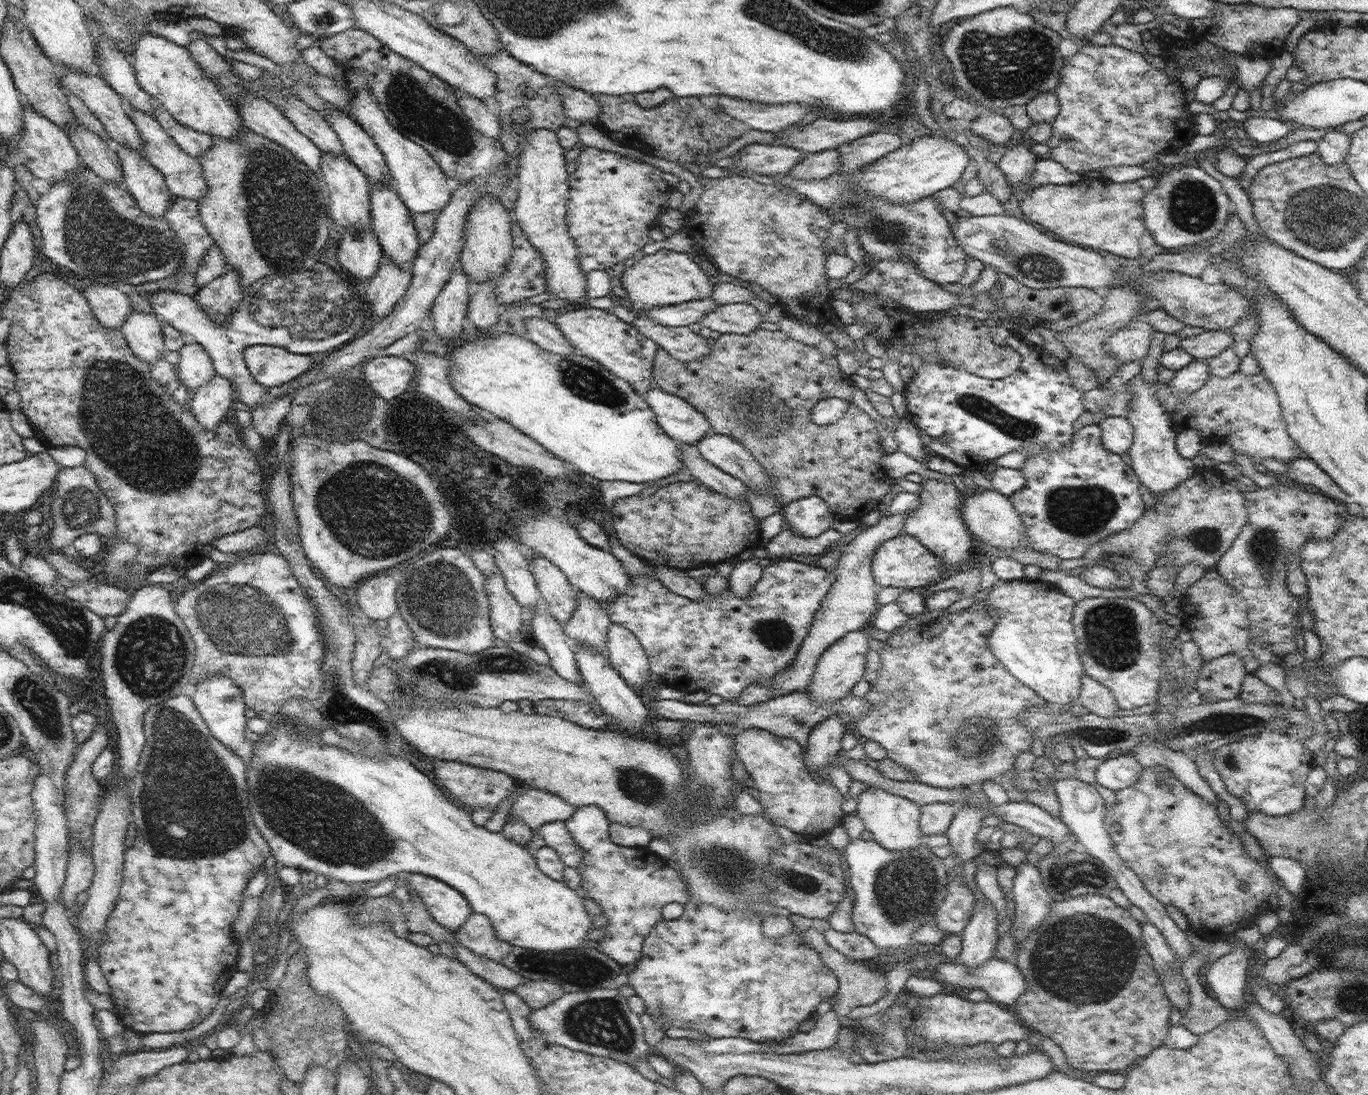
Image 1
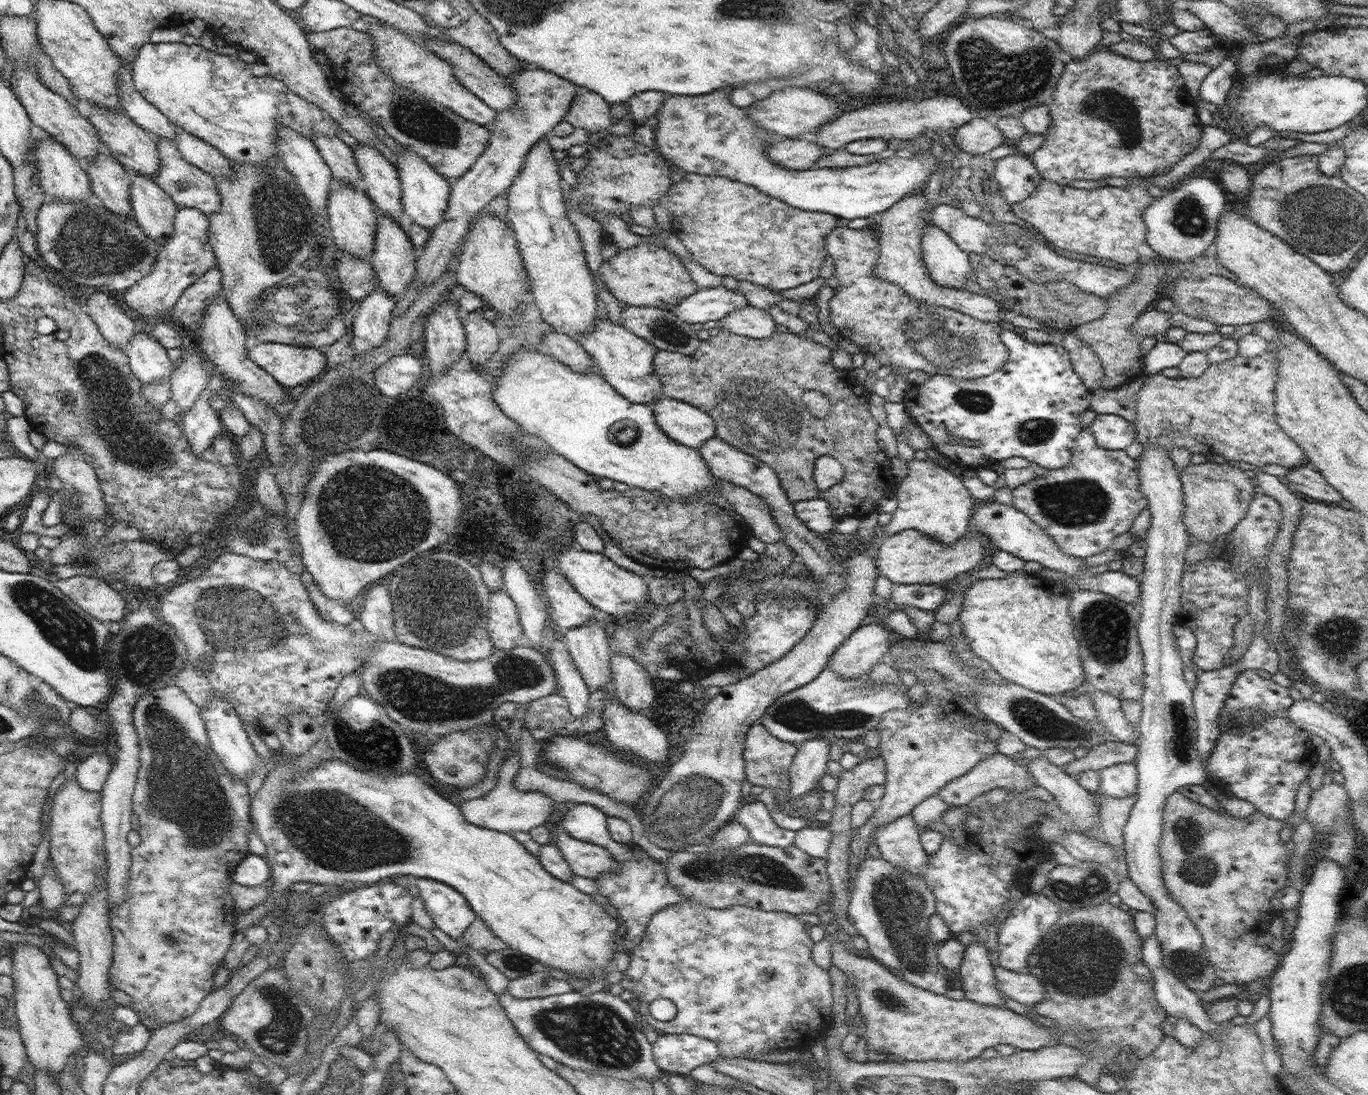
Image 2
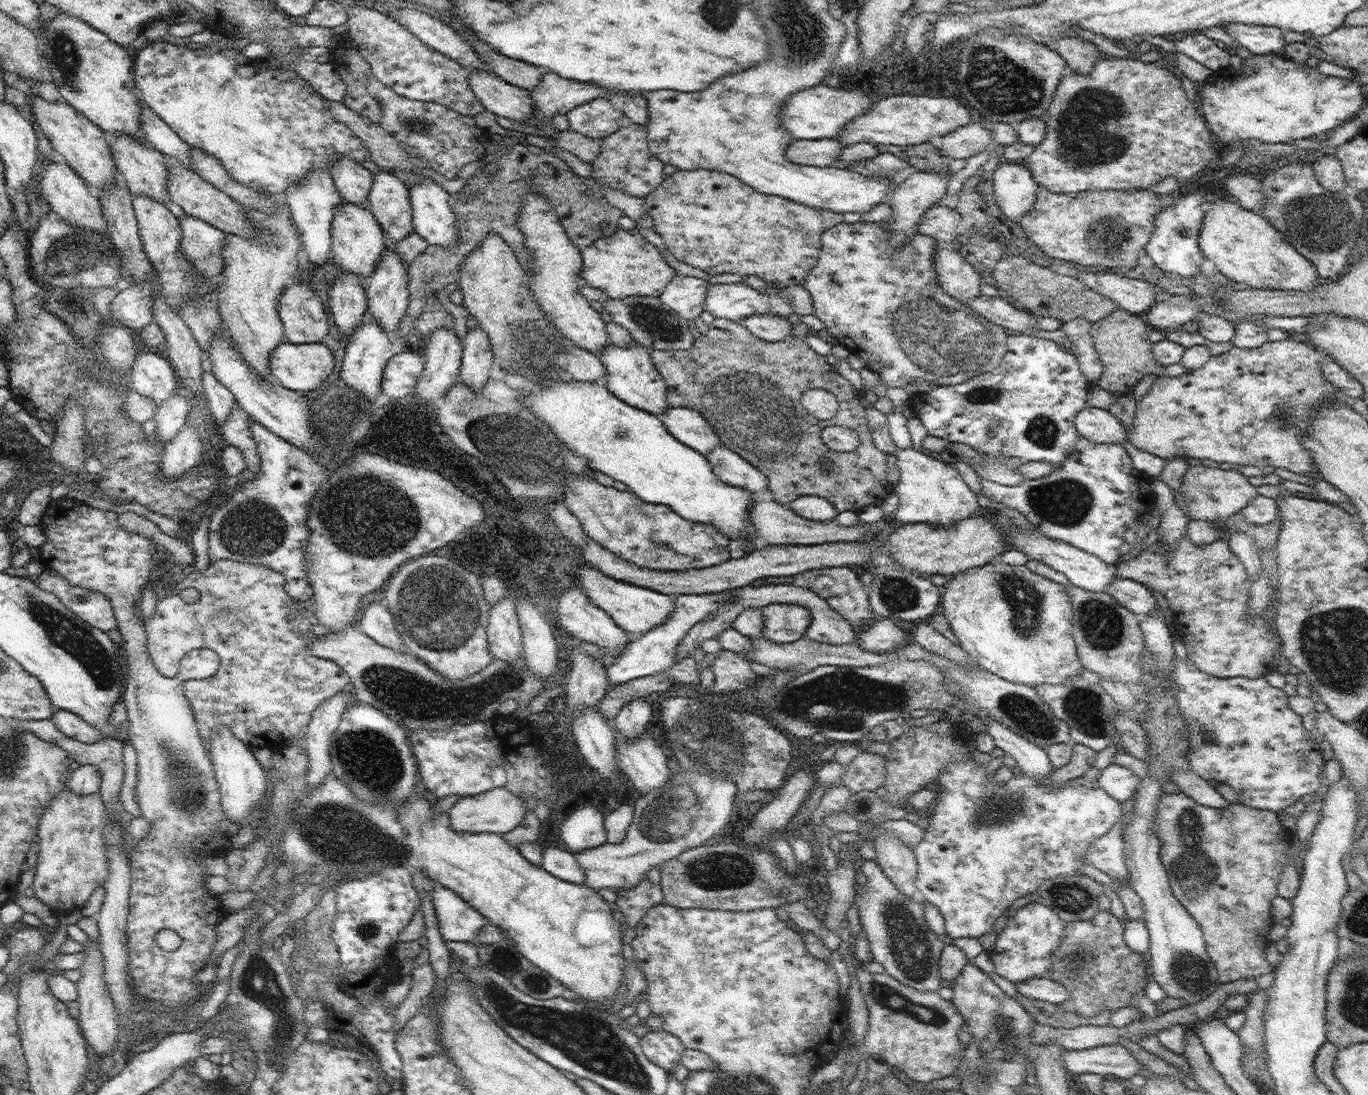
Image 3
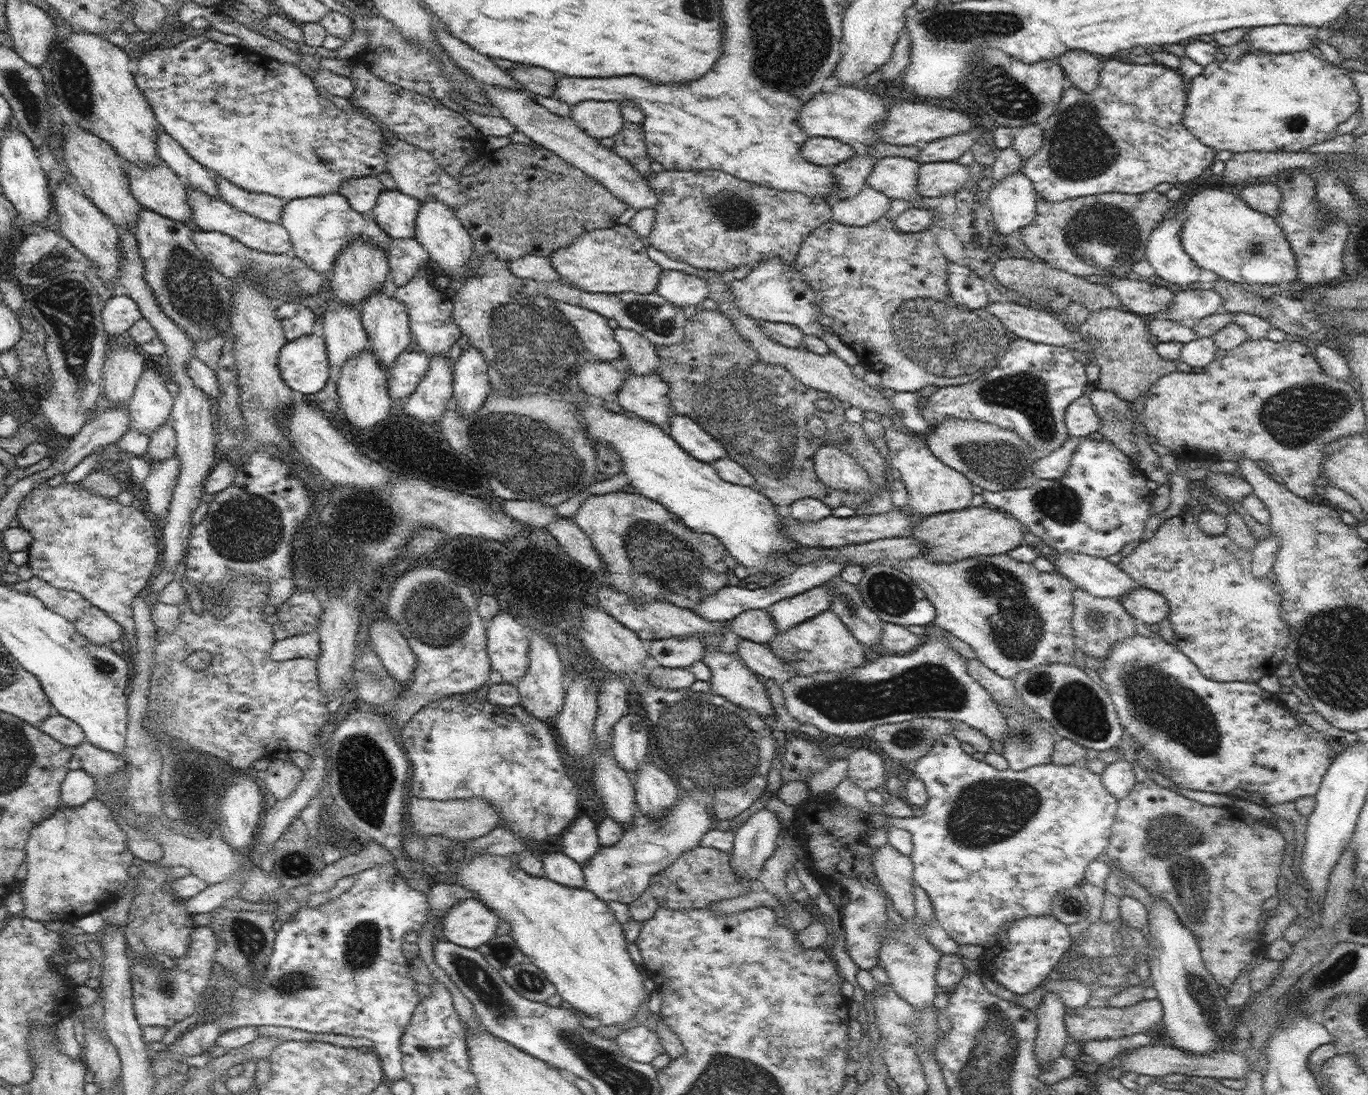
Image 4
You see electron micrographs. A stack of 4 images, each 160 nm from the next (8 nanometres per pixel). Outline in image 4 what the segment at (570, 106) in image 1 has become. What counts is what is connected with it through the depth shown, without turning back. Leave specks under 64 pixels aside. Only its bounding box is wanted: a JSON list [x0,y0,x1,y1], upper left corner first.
[571,100,624,138]

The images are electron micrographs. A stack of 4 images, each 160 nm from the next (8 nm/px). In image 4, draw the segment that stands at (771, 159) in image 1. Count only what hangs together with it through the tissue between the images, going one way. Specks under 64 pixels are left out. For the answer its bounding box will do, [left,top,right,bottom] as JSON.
[800,137,857,168]

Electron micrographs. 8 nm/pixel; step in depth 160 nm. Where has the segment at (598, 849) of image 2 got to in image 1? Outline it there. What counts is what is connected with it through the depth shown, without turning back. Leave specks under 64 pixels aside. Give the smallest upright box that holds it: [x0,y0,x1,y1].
[536,821,583,868]

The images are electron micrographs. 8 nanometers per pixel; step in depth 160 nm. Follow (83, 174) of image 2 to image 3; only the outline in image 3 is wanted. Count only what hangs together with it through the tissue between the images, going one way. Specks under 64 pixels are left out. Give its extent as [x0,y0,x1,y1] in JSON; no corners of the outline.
[41,162,107,236]

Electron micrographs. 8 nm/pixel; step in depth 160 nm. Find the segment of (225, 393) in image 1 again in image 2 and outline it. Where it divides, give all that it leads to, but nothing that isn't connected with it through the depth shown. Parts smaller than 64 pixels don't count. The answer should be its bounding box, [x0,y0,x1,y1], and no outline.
[178,378,224,453]

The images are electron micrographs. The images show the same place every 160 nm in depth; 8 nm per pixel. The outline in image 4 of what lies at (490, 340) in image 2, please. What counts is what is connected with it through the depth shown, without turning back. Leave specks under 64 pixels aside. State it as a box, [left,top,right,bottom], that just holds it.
[453,345,492,416]

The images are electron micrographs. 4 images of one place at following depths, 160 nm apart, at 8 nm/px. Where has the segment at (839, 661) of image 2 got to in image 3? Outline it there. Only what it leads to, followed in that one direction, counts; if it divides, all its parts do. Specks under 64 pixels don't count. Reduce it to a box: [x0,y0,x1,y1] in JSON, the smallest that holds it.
[858,619,911,654]

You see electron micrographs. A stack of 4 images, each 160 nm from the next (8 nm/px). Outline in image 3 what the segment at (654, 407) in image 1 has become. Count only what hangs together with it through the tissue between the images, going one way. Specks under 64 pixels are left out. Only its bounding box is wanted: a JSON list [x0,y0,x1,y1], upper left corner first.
[660,407,722,456]

